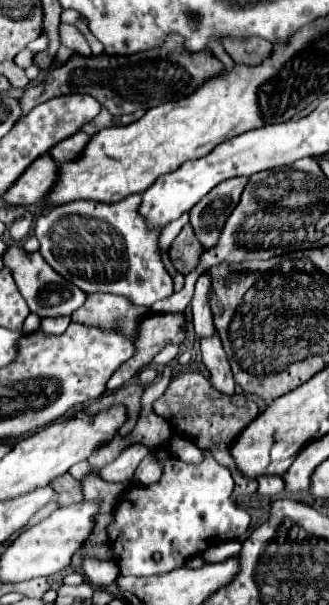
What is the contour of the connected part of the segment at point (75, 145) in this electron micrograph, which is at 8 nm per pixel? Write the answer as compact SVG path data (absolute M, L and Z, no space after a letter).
M77 132L75 136L59 142L49 154L59 162L65 164L67 160L79 160L79 152L83 152L83 144L87 144L87 140L91 140L89 134L85 132Z

